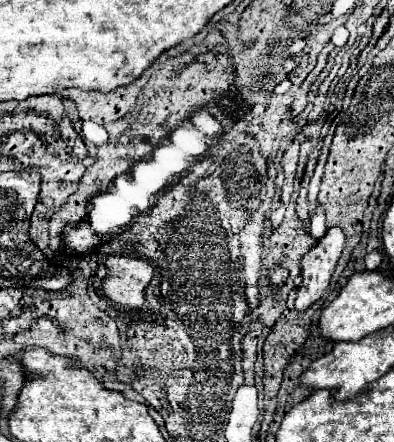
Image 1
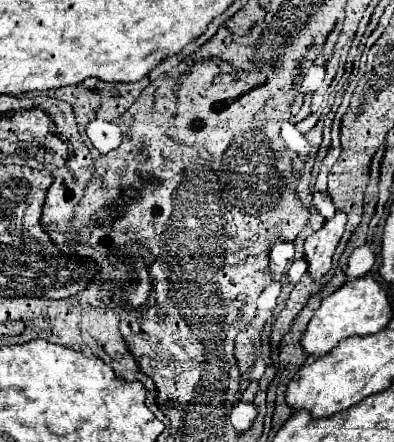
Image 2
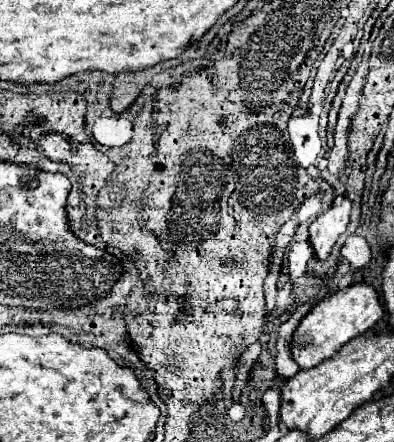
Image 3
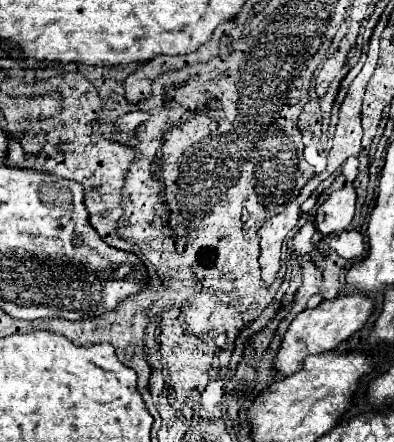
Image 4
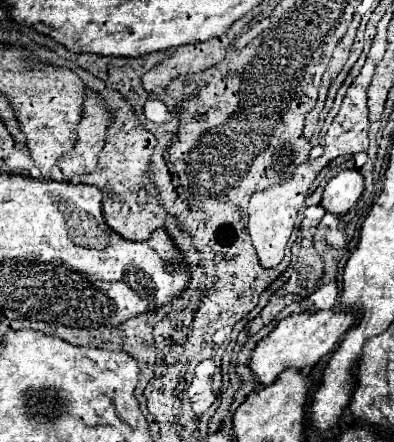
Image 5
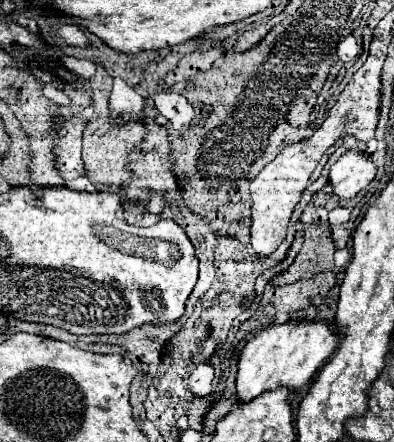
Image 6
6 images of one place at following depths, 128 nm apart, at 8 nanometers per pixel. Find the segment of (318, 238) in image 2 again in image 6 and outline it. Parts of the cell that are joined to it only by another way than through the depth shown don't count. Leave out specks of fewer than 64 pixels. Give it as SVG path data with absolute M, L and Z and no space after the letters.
M354 150L346 152L330 168L332 194L342 200L350 200L362 188L366 188L374 180L374 176L376 176L376 166L366 154Z

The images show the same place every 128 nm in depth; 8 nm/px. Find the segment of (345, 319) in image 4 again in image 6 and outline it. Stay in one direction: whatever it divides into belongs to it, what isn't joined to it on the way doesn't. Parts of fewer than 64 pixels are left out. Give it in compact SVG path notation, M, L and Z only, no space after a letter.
M322 320L312 322L284 322L270 324L262 328L242 350L238 362L238 400L248 402L258 394L272 390L276 386L288 386L290 390L298 390L326 364L326 360L334 354L338 346L338 334L330 330L330 326Z

